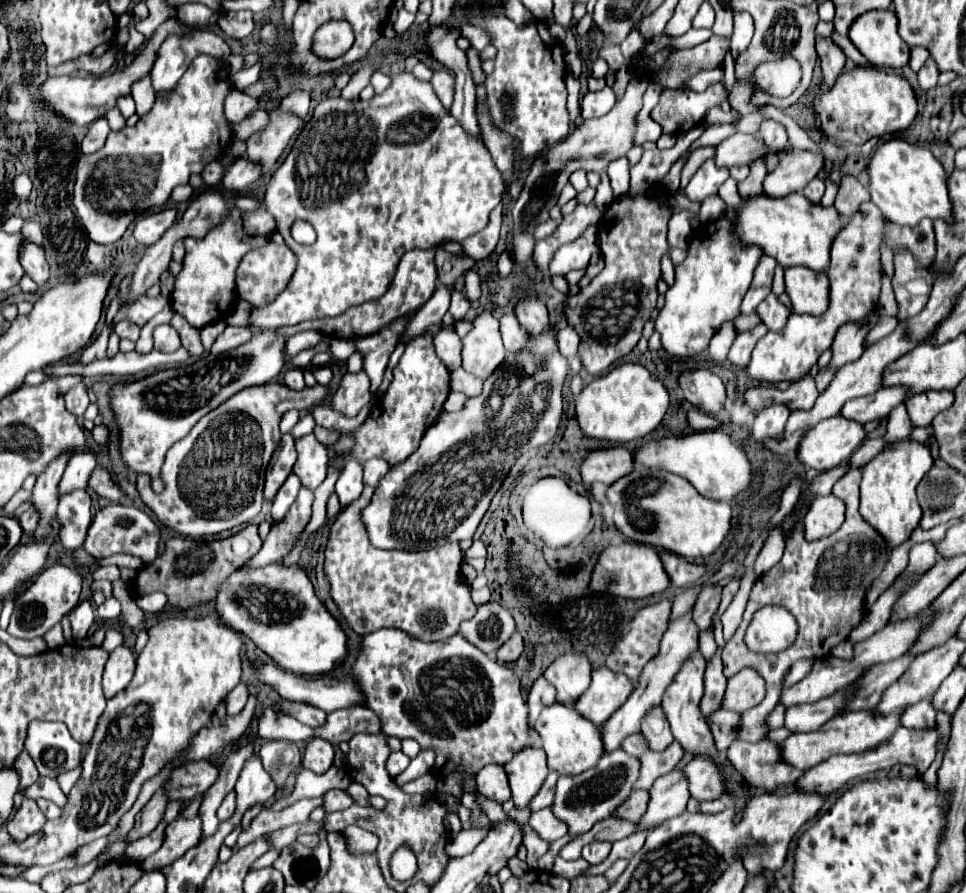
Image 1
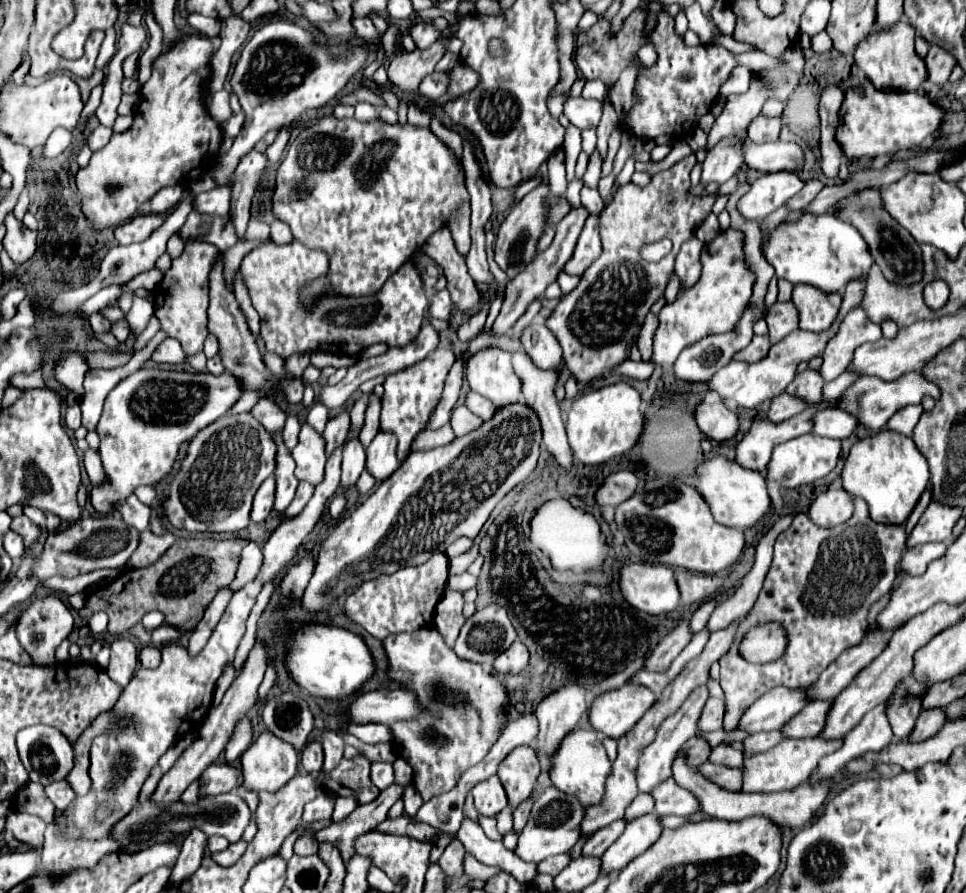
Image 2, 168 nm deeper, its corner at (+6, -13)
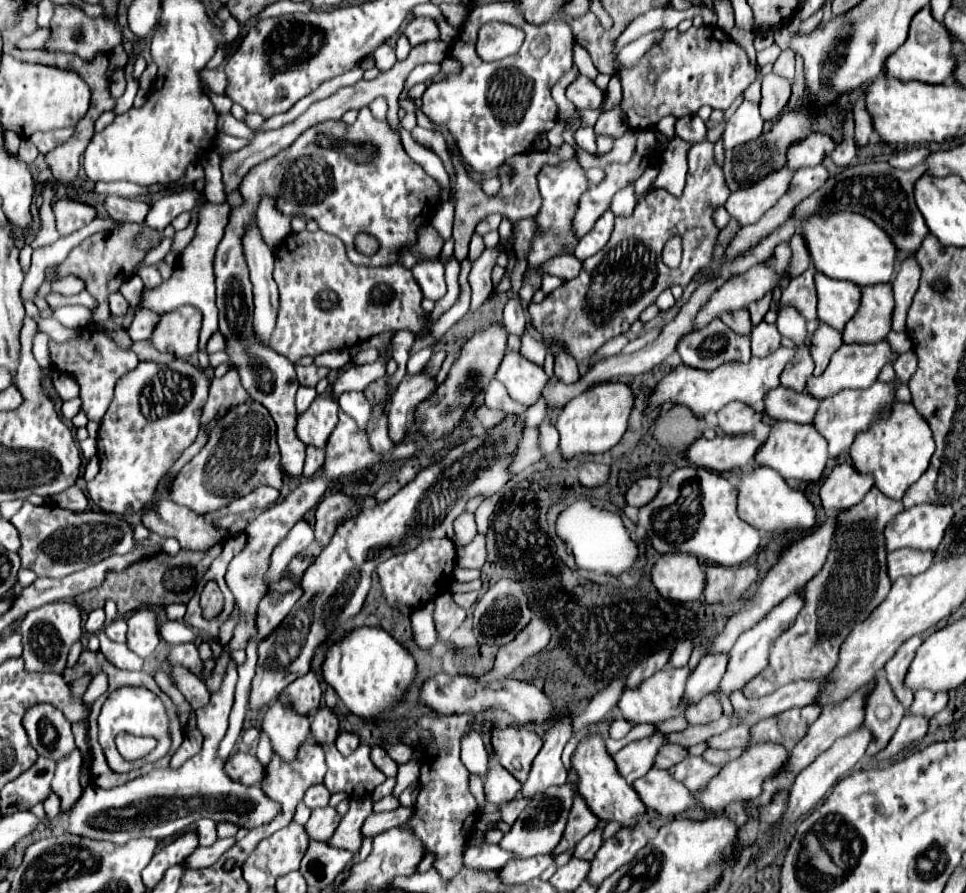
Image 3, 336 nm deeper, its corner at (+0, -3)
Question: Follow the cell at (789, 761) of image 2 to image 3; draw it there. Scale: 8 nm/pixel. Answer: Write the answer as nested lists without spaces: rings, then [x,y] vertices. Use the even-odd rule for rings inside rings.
[[[760,743],[760,745],[752,745],[748,749],[744,749],[744,753],[722,765],[720,773],[716,777],[712,777],[712,781],[704,787],[704,791],[700,791],[696,795],[696,801],[706,809],[706,811],[718,811],[724,809],[732,803],[742,803],[748,799],[756,799],[762,793],[762,781],[770,775],[774,775],[780,767],[784,767],[788,761],[788,751],[782,745],[774,745],[774,743]]]

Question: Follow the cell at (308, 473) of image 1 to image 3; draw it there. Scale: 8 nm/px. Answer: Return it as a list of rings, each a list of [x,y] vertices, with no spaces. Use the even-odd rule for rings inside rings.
[[[332,393],[318,395],[308,411],[300,413],[296,419],[296,435],[304,441],[304,445],[316,445],[324,449],[330,433],[338,425],[338,401]]]

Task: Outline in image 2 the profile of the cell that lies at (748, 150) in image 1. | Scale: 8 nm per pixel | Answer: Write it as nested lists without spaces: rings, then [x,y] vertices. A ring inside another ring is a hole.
[[[746,143],[742,147],[744,165],[748,169],[756,169],[762,173],[776,171],[796,171],[802,163],[802,149],[796,143]]]

